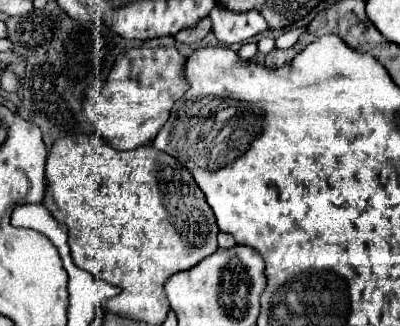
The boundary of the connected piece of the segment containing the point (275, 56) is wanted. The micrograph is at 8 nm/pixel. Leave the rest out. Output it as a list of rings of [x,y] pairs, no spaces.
[[[272,50],[270,54],[266,54],[266,60],[264,64],[270,66],[270,68],[276,68],[276,66],[282,66],[284,62],[290,60],[290,50]]]

